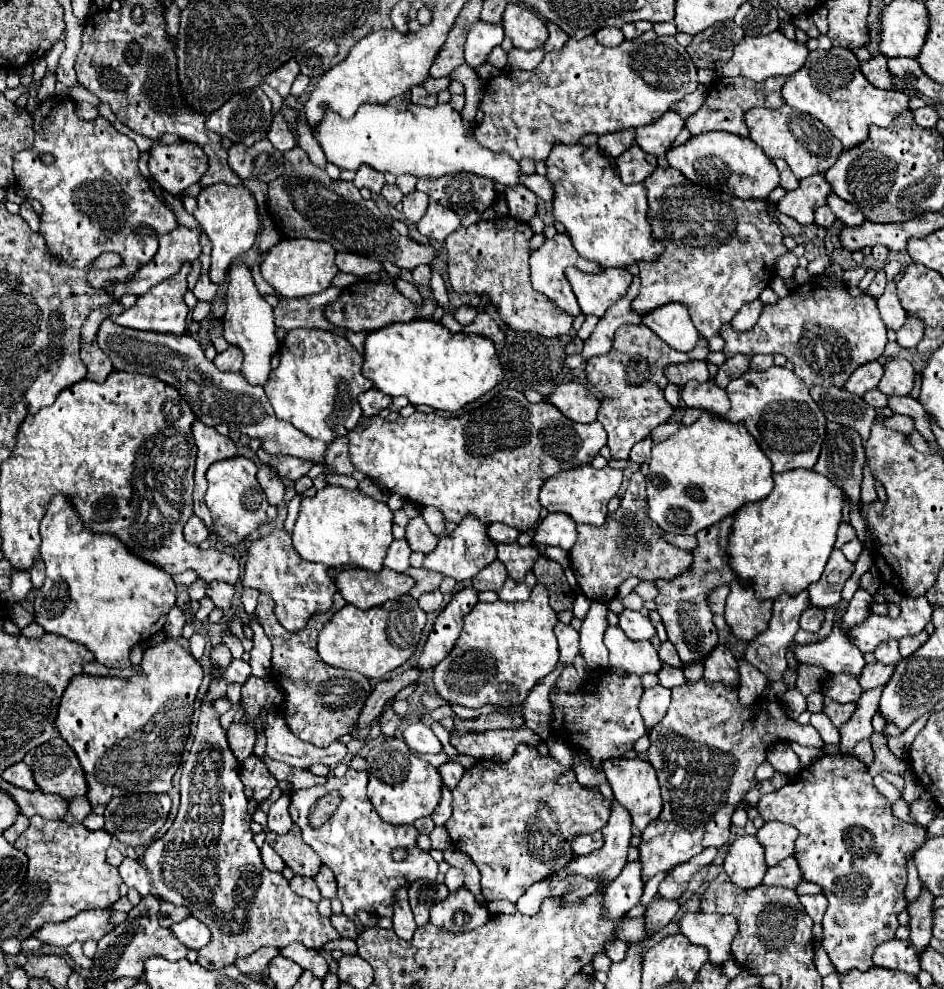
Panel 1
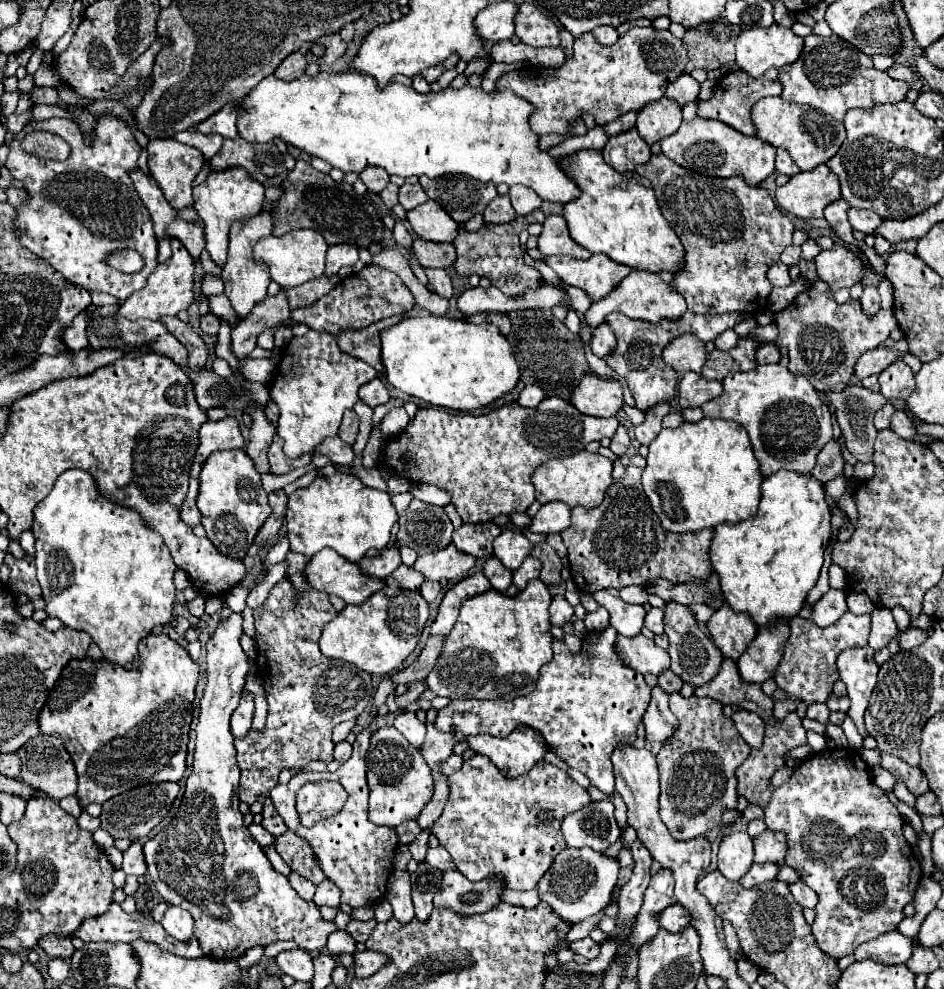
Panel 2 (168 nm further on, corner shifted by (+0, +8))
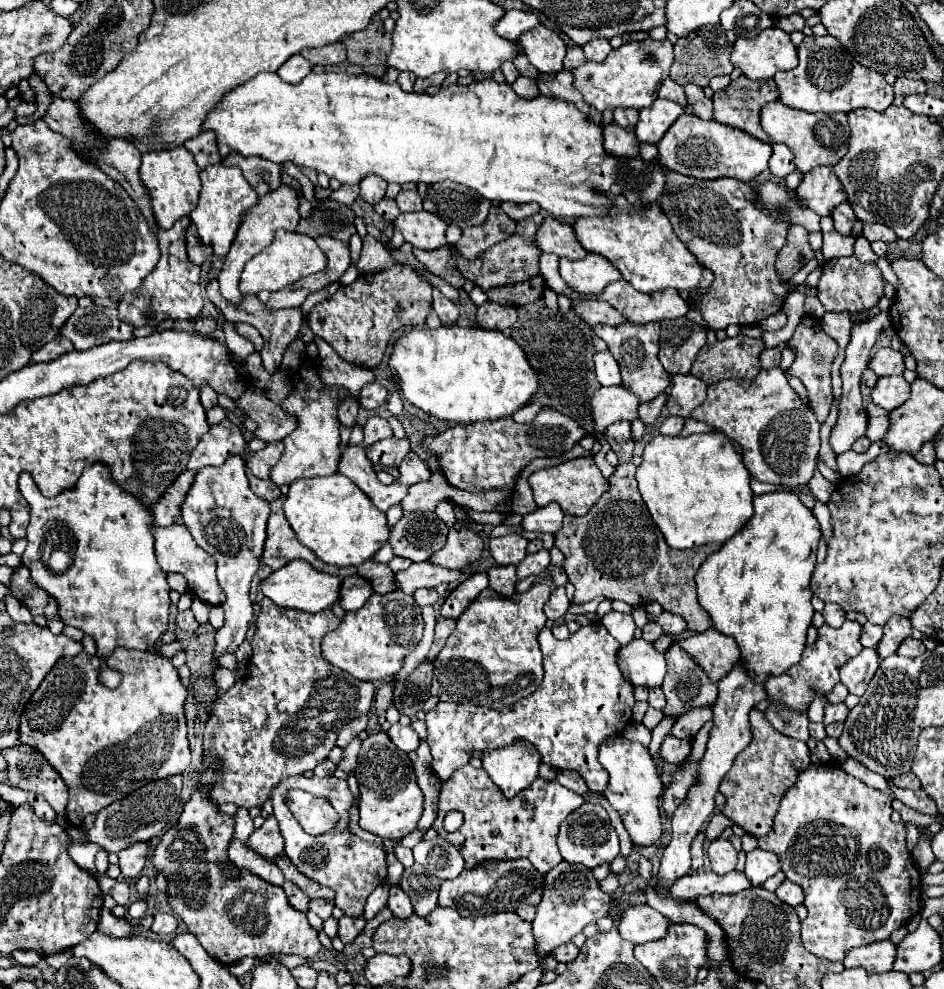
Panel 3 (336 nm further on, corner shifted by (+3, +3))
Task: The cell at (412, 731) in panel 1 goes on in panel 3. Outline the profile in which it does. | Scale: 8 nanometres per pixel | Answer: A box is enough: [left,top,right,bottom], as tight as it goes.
[388,724,420,752]

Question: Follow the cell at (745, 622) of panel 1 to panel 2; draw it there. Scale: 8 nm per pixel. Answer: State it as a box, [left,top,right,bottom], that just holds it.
[707,603,757,659]

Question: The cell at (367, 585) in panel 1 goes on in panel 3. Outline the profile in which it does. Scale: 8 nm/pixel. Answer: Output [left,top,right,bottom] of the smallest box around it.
[260,560,342,612]

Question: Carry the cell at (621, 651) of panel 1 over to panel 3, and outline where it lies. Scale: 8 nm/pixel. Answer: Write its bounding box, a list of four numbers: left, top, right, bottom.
[618,640,666,686]

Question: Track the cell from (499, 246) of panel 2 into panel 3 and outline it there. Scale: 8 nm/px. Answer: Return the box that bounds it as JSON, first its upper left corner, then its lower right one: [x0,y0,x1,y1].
[454,214,542,290]

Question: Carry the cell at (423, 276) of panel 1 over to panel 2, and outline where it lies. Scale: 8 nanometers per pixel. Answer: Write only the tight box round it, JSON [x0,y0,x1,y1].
[425,269,453,299]

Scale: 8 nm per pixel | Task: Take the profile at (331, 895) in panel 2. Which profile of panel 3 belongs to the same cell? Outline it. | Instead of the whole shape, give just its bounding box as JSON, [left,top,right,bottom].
[310,900,334,920]

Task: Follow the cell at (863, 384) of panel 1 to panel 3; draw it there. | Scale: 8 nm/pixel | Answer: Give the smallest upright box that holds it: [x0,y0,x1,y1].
[868,348,906,376]

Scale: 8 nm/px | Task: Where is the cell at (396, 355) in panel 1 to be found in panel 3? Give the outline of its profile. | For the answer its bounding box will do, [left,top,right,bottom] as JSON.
[390,326,540,424]

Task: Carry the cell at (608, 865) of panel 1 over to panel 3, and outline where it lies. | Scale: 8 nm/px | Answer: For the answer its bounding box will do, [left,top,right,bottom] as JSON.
[532,862,610,958]

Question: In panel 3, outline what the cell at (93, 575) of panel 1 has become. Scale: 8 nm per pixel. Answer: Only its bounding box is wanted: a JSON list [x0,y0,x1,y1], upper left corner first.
[18,462,170,656]

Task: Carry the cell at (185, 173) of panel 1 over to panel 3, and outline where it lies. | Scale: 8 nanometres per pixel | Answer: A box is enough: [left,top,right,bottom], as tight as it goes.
[140,146,200,230]

